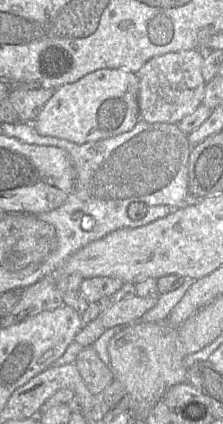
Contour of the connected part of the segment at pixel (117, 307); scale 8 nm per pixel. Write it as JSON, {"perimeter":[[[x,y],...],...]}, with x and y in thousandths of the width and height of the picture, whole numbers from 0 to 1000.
{"perimeter":[[[717,693],[516,710],[475,733],[453,738],[453,759],[471,776],[525,767],[614,759],[664,731],[686,726]]]}

